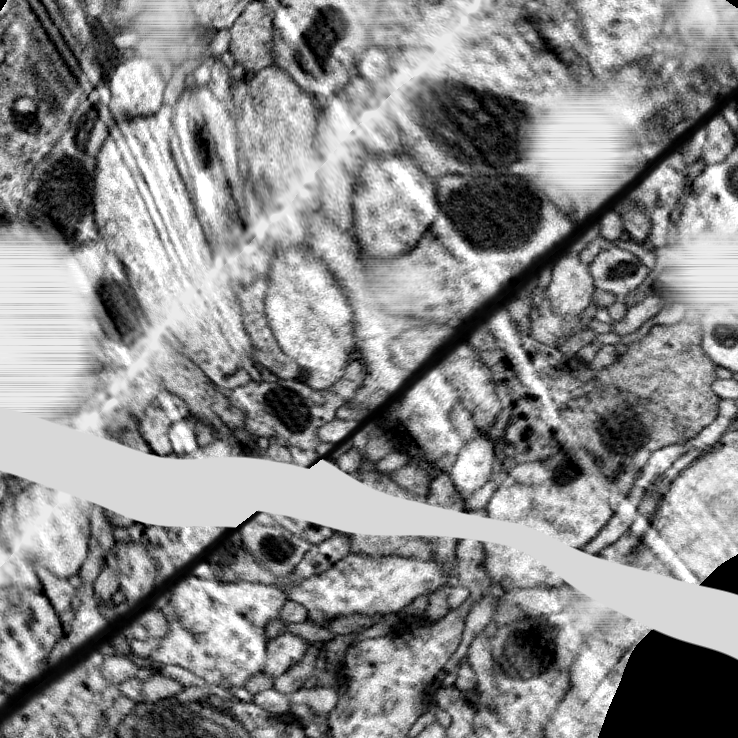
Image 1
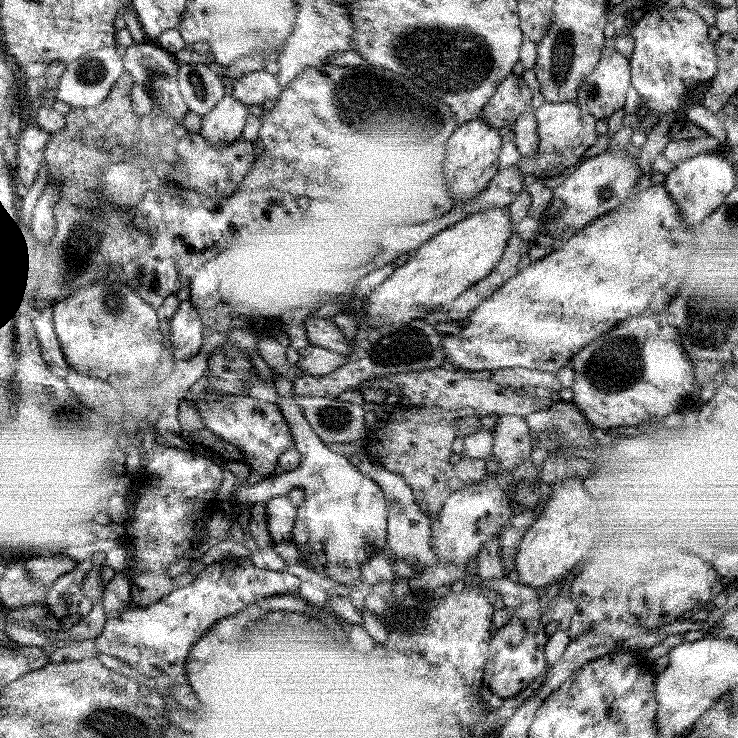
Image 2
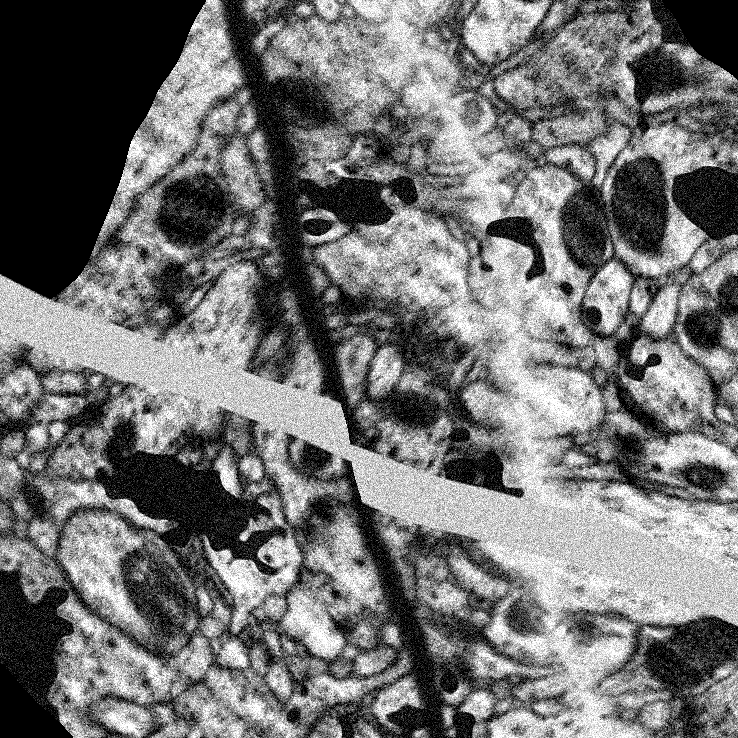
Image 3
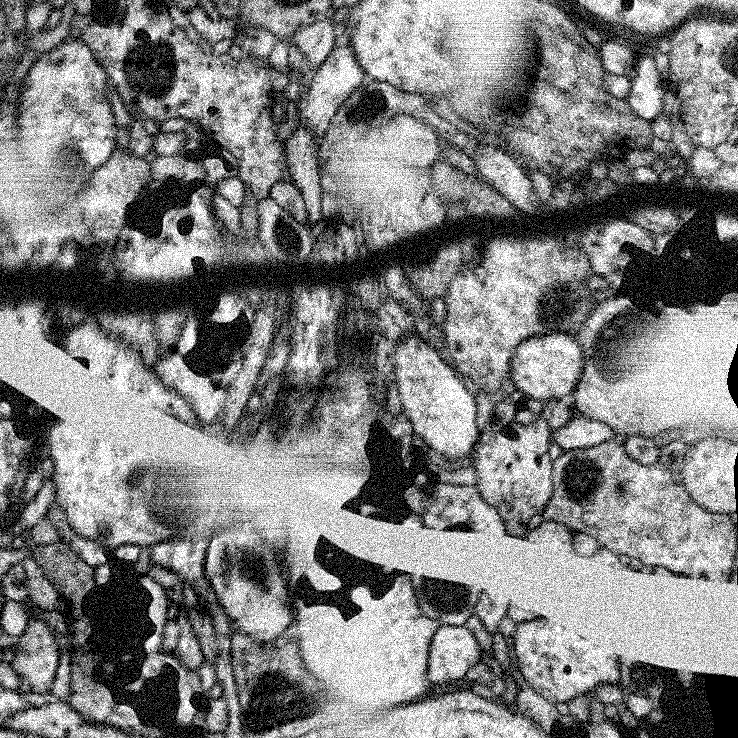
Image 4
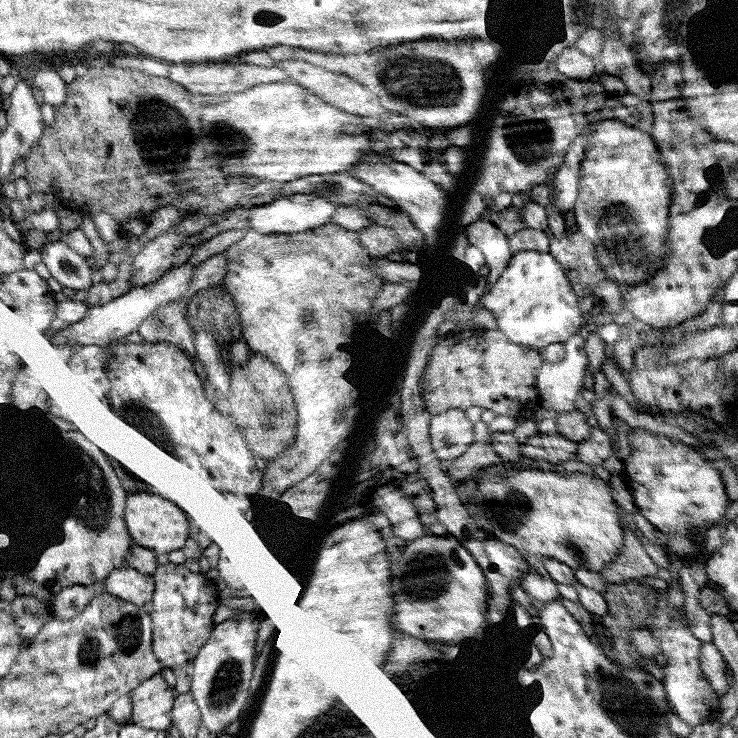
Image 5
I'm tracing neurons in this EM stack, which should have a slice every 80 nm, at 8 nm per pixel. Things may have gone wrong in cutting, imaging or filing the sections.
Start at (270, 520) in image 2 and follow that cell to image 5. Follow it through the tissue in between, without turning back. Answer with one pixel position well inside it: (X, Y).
(484, 234)

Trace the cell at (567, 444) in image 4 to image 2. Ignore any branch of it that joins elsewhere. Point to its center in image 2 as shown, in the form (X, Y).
(525, 135)

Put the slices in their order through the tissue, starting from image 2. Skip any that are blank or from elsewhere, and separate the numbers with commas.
2, 1, 3, 5, 4

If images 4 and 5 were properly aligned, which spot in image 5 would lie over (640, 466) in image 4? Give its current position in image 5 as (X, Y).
(71, 625)

